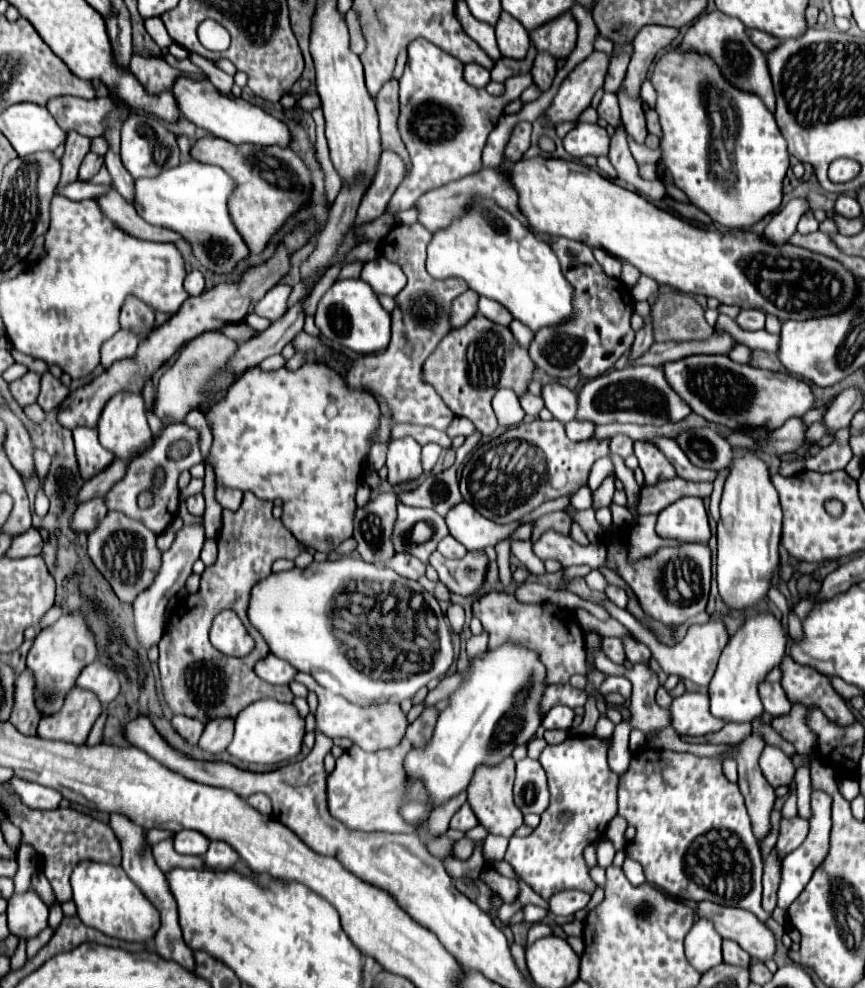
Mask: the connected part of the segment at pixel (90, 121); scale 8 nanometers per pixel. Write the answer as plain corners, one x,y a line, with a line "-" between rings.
59,95
47,101
45,105
49,113
55,117
59,127
69,133
77,131
89,139
103,135
105,117
115,107
109,97
81,99
73,95

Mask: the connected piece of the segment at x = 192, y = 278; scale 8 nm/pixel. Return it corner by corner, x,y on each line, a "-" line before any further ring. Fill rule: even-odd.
191,271
187,277
185,277
185,291
189,295
201,295
205,289
205,281
203,281
203,275
201,271

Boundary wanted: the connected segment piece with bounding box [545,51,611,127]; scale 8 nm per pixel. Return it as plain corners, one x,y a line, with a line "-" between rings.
593,51
567,75
567,79
559,87
559,93
545,109
551,127
561,121
575,121
579,113
589,107
595,91
601,89
605,83
609,61
611,55

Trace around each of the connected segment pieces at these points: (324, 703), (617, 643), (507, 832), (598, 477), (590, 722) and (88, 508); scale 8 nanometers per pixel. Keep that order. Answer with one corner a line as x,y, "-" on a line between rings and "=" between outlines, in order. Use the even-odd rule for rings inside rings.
297,673
295,681
303,683
309,691
317,693
317,697
319,697
319,707
317,707
317,713
315,713
317,729
323,731
327,737
331,737
331,739
333,737
347,737
355,745
359,745
363,751
379,751
379,749
387,749
387,747
397,747
401,743
401,739
405,737
409,721
407,721
407,715
403,713
403,709
397,703
359,707
359,705
349,703
347,699
343,699
339,695
327,693
307,673
=
609,637
609,639
603,639
603,651
607,653
607,657
617,663
617,665
623,665
625,663
625,649
623,649
623,641
617,639
617,637
=
505,757
495,767
477,767
473,773
473,779
467,787
469,793
469,805
473,813
477,815
479,823
493,835
511,837
517,827
523,825
523,813
513,803
513,779
515,779
515,761
513,757
=
608,456
599,459
599,461
595,461
595,465
591,469
589,487
599,487
605,481
605,477
609,477
610,475
614,476
614,474
613,464
=
589,697
589,701
586,702
584,709
585,714
583,718
583,723
581,723
581,727
579,727
579,733
581,735
592,735
595,725
600,717
600,713
596,706
596,699
593,697
=
91,499
83,505
79,505
79,509
75,511
73,519
71,519
71,529
77,533
91,533
97,525
99,525
99,519
103,519
103,515
107,515
107,509
105,509
105,503
103,499

